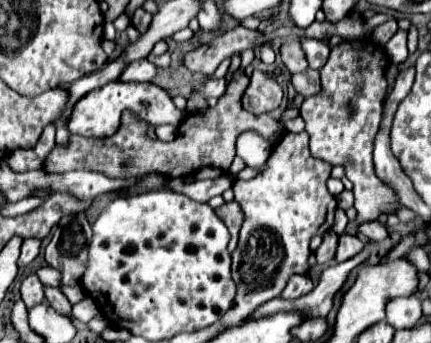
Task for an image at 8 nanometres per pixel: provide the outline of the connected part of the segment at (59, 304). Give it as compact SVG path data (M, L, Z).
M46 288L46 300L50 302L50 306L52 306L58 314L72 318L72 314L70 314L70 302L68 302L66 296L60 292L60 288Z

